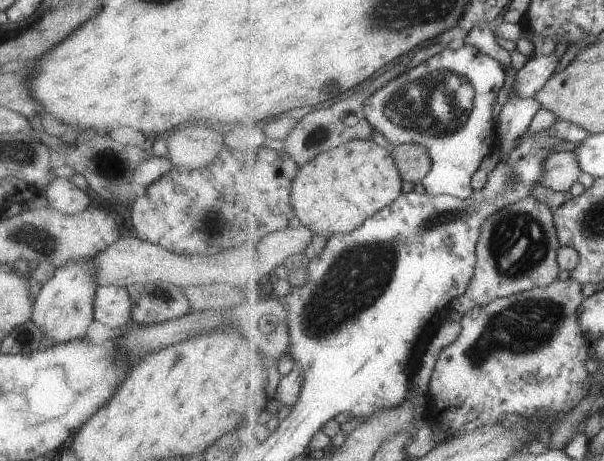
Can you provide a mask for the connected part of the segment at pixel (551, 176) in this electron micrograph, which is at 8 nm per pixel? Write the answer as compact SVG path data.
M575 151L554 153L548 160L544 160L546 172L542 174L540 184L556 192L566 192L576 184L582 174L578 164L578 154Z

